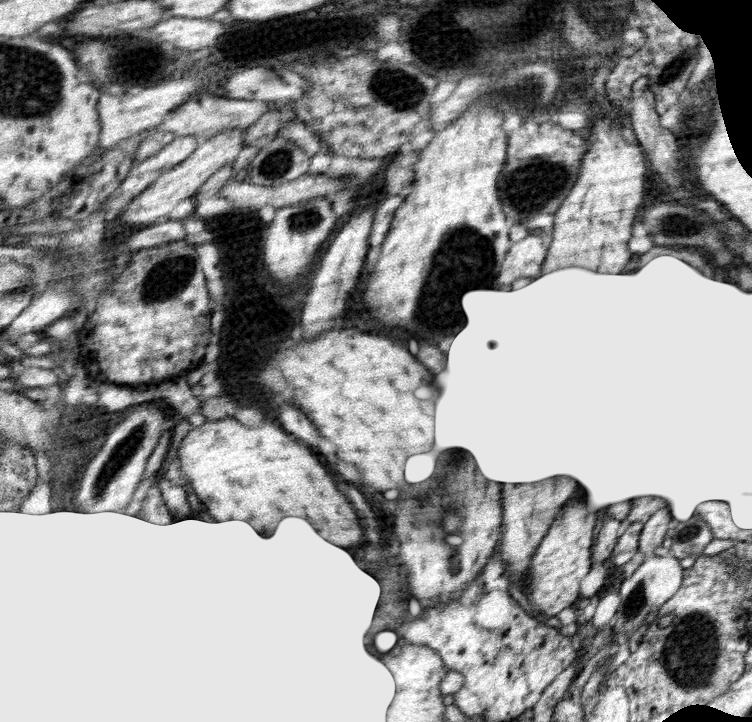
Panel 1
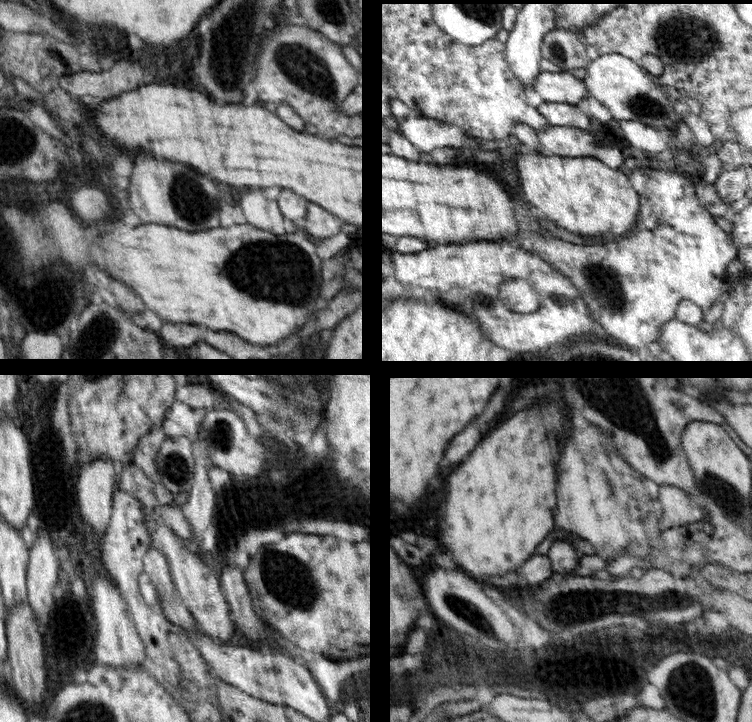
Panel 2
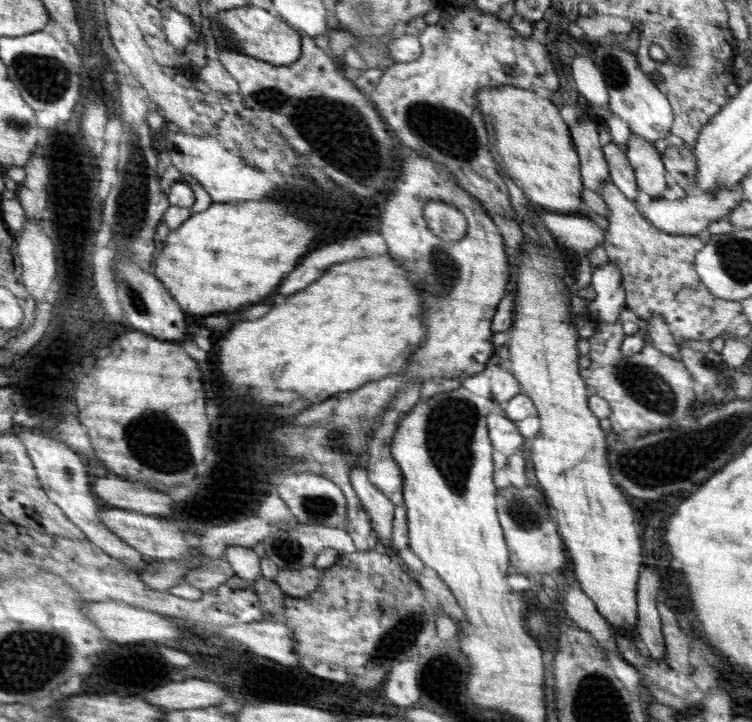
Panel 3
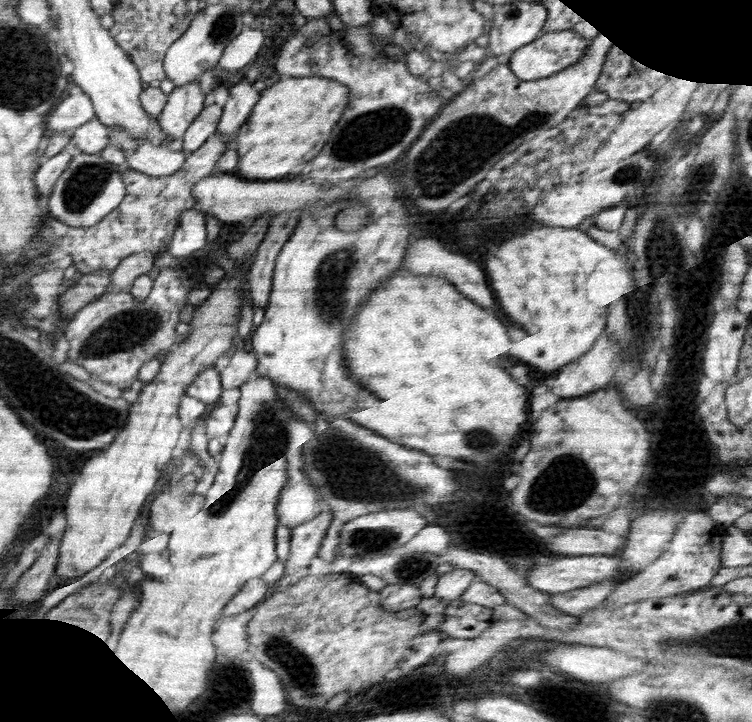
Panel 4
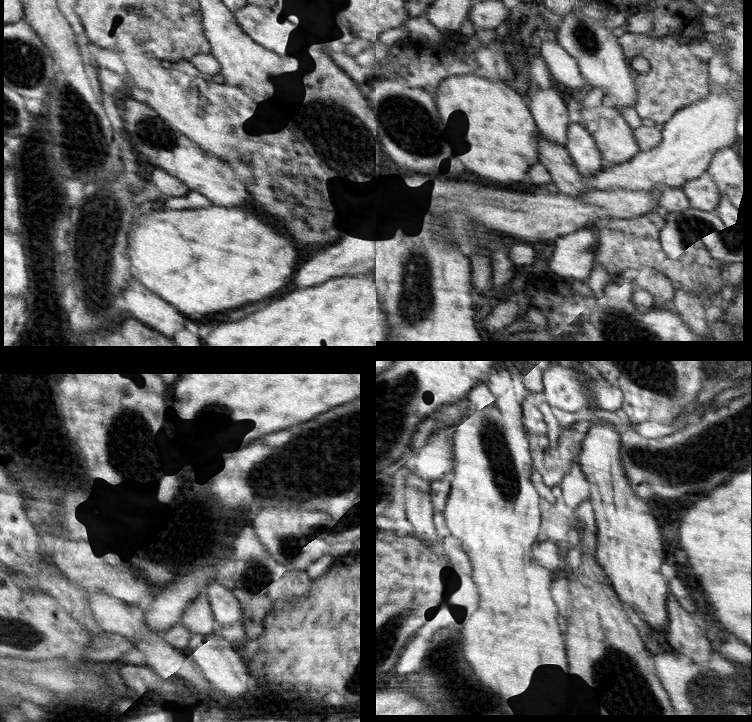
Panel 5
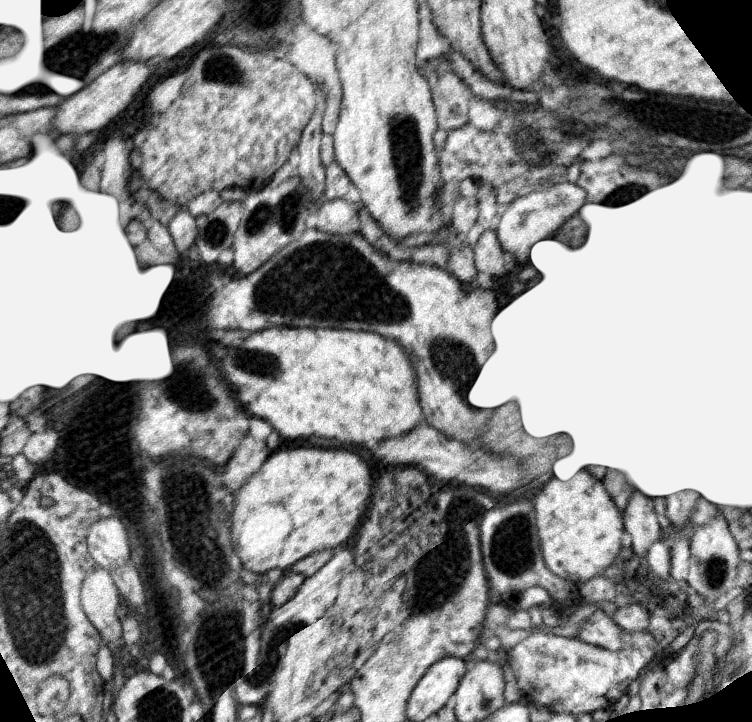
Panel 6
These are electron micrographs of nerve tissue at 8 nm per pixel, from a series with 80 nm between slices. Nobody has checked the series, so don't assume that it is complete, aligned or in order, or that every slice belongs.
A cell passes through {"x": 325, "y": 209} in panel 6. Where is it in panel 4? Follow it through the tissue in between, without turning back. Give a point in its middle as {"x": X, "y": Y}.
{"x": 299, "y": 504}

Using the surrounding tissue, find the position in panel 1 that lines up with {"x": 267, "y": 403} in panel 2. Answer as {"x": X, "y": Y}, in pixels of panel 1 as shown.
{"x": 338, "y": 260}

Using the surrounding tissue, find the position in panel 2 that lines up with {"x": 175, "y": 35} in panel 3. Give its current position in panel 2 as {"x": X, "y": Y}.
{"x": 726, "y": 551}

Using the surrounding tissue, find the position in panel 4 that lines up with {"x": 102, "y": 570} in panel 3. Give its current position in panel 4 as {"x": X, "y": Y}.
{"x": 605, "y": 615}

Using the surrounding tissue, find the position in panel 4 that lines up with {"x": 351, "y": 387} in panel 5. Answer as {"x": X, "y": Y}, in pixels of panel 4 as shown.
{"x": 385, "y": 378}

